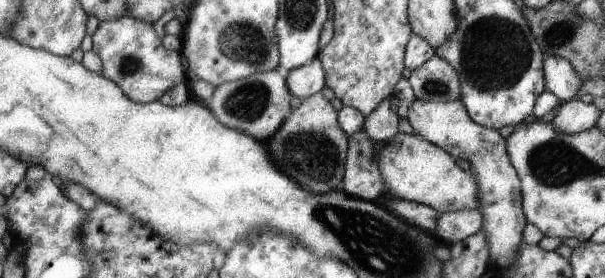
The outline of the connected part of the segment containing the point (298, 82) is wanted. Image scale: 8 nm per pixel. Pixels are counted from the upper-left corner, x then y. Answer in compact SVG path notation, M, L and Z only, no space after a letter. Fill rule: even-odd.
M317 56L287 72L287 88L297 98L307 98L312 94L320 92L326 85L325 69L321 59Z

